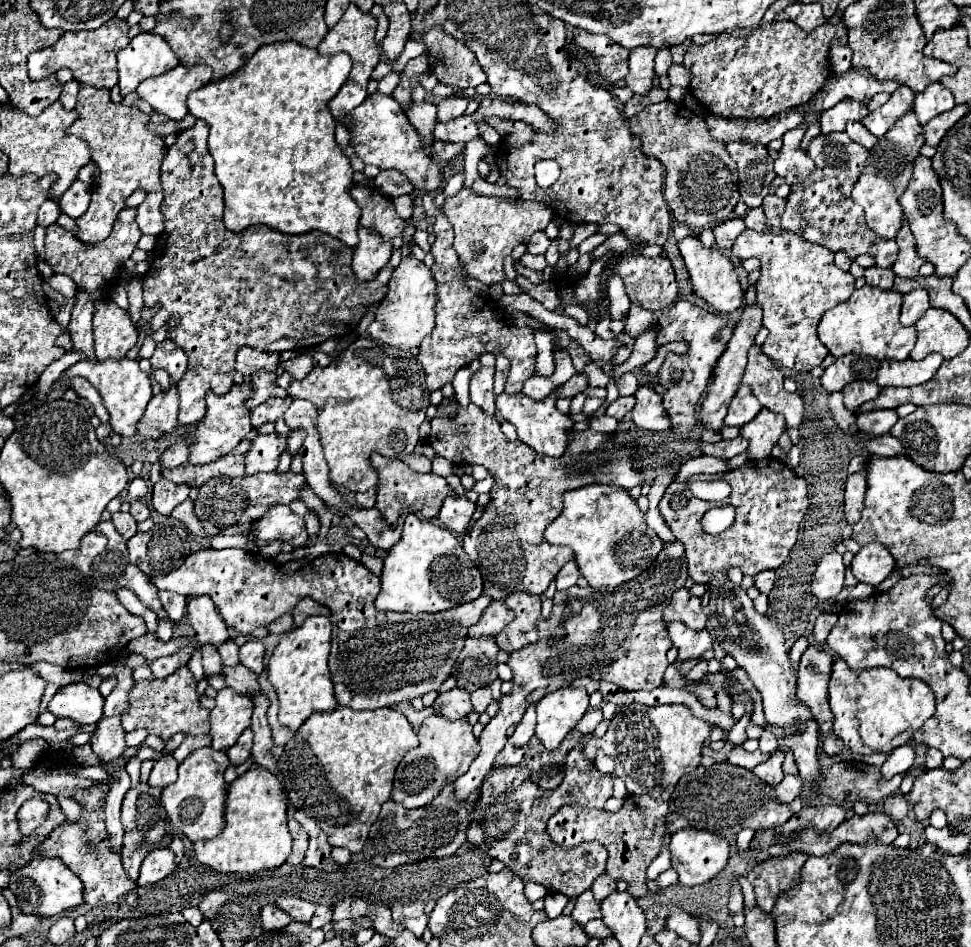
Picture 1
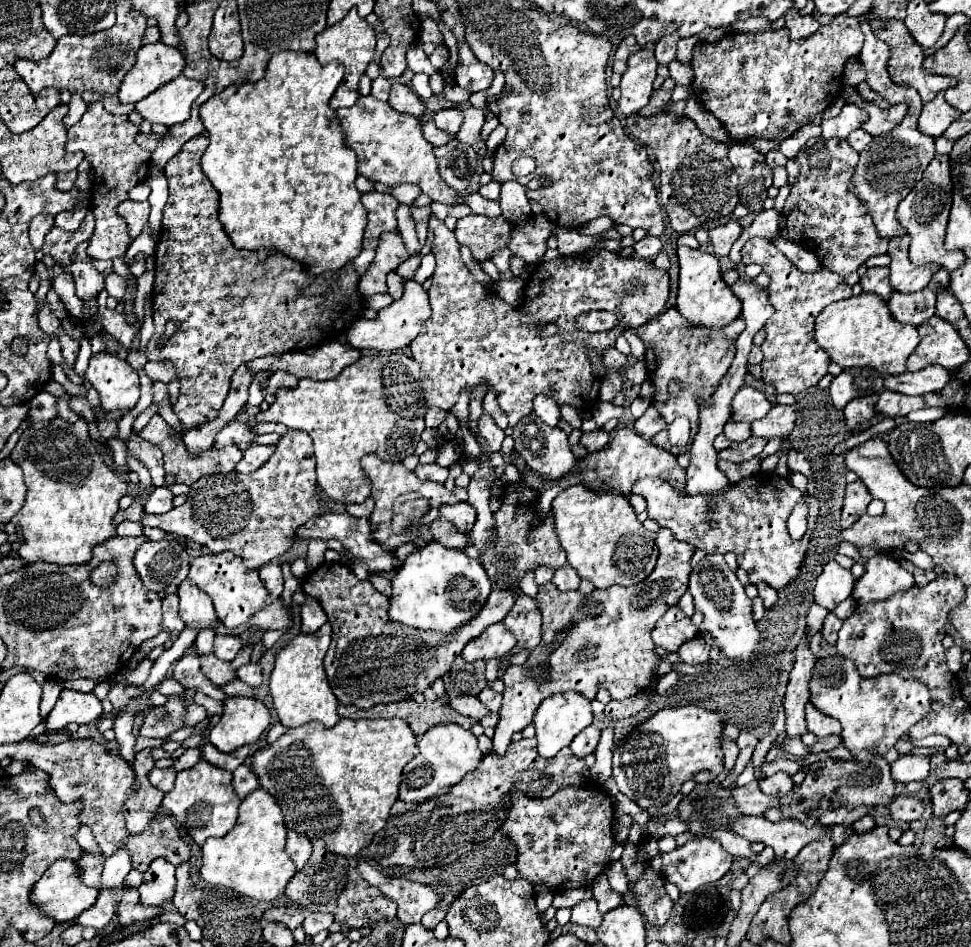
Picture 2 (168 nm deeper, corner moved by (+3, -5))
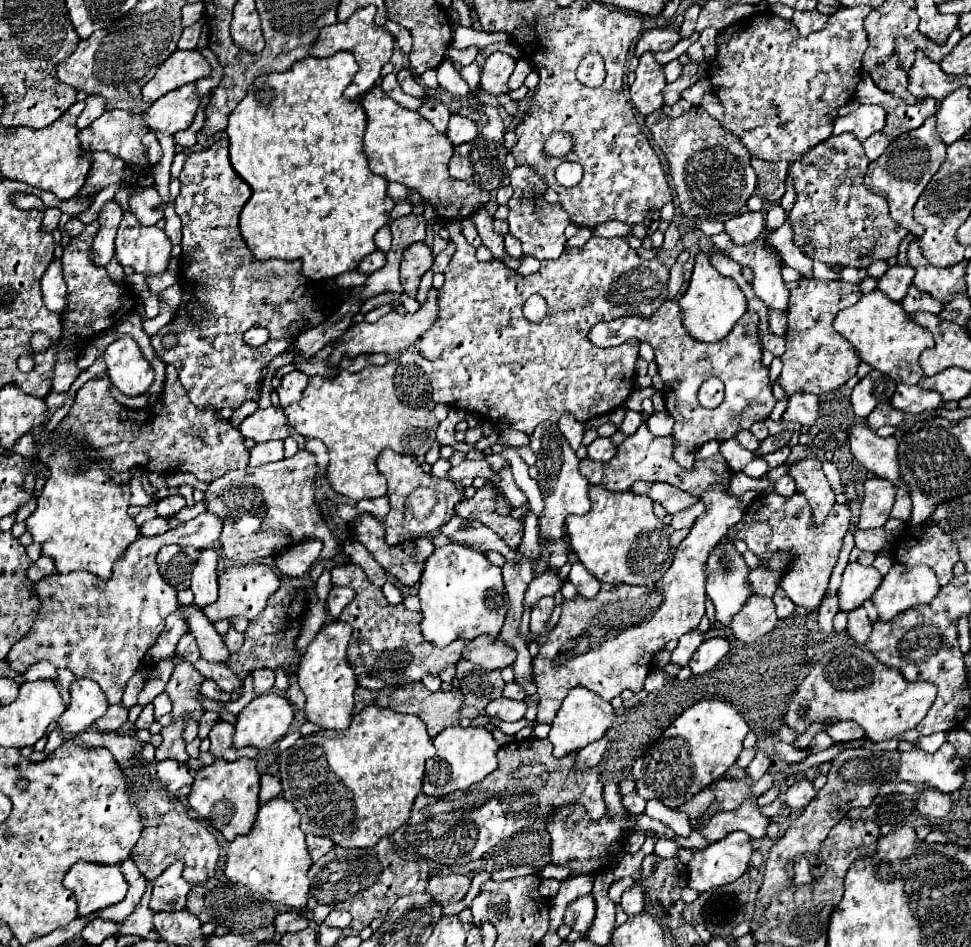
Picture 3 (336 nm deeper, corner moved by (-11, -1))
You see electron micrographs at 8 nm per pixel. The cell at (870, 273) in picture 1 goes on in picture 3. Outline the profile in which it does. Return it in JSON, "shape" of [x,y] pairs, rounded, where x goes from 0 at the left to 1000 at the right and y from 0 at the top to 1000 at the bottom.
{"shape":[[[922,280],[922,282],[916,282],[913,288],[905,295],[905,305],[920,318],[928,318],[938,301],[938,295],[940,295],[942,286],[940,282],[928,282],[928,280]]]}

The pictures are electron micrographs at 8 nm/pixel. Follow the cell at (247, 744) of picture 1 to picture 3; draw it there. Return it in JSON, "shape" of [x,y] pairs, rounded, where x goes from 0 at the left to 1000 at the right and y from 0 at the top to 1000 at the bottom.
{"shape":[[[223,761],[221,763],[221,768],[215,774],[215,780],[217,780],[215,795],[221,801],[226,801],[226,799],[234,801],[234,804],[242,804],[242,801],[248,801],[248,799],[263,801],[265,795],[267,795],[265,791],[244,791],[244,789],[240,789],[238,763],[232,763],[232,761]]]}

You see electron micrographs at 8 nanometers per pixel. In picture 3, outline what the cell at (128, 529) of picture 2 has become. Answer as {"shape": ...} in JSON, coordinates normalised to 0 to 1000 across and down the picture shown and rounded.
{"shape":[[[160,546],[160,548],[149,550],[149,552],[145,554],[145,565],[158,567],[158,565],[166,565],[166,563],[170,563],[172,559],[174,559],[172,548],[168,548],[168,546]]]}

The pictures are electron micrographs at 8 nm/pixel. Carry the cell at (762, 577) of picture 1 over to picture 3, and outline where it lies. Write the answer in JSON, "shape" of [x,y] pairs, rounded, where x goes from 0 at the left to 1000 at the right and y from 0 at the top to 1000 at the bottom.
{"shape":[[[800,622],[800,624],[798,624],[798,628],[796,628],[796,637],[798,637],[798,641],[800,641],[800,649],[802,649],[804,654],[817,649],[817,645],[819,645],[817,635],[806,626],[806,622]]]}

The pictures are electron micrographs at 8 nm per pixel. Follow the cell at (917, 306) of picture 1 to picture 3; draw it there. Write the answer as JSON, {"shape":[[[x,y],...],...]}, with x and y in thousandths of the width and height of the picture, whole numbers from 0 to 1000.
{"shape":[[[936,303],[932,316],[928,318],[930,326],[934,331],[942,331],[942,328],[955,328],[955,331],[969,331],[971,322],[967,322],[967,318],[963,318],[959,312],[949,309],[944,303]]]}

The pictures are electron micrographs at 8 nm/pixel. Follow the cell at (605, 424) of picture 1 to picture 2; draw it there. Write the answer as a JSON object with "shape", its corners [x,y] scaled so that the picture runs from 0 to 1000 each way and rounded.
{"shape":[[[613,455],[613,457],[600,457],[598,459],[598,470],[607,478],[621,474],[625,468],[627,468],[627,457],[623,457],[623,455]]]}

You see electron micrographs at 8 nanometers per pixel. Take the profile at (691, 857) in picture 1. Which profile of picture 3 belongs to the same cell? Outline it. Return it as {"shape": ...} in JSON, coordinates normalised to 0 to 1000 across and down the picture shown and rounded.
{"shape":[[[753,880],[749,884],[745,884],[745,888],[736,888],[730,894],[716,899],[712,909],[708,911],[710,918],[710,937],[724,943],[724,941],[732,941],[736,937],[755,932],[757,928],[761,928],[773,909],[773,901],[775,901],[775,892],[773,886],[769,884],[769,880]]]}

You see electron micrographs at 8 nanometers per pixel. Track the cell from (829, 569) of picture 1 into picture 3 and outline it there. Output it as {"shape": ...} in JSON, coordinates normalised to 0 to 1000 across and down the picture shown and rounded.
{"shape":[[[874,595],[868,603],[868,616],[864,622],[866,645],[878,645],[887,641],[891,633],[897,633],[899,624],[905,620],[909,607],[901,599],[891,599],[887,595]]]}

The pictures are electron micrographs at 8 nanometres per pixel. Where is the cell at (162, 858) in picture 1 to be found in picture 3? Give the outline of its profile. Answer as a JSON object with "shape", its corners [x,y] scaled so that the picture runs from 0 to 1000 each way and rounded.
{"shape":[[[176,911],[160,930],[158,930],[158,962],[186,962],[193,951],[197,932],[188,926],[188,911]]]}

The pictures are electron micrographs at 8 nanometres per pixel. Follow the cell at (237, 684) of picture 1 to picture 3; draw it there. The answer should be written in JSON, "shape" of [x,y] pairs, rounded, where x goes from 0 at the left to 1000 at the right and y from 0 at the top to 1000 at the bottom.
{"shape":[[[193,639],[188,641],[191,645],[191,654],[195,658],[195,666],[201,671],[207,694],[211,698],[221,698],[221,700],[234,700],[236,696],[236,685],[230,681],[230,673],[221,666],[221,662],[213,656],[213,652],[209,649],[207,643],[203,643],[201,639]]]}

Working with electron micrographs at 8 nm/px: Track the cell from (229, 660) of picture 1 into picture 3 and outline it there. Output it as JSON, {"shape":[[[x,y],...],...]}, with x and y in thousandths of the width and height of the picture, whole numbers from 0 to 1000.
{"shape":[[[238,664],[238,666],[234,666],[234,671],[230,673],[230,677],[232,677],[234,685],[236,685],[238,690],[242,690],[242,687],[246,687],[248,681],[250,681],[250,668]]]}

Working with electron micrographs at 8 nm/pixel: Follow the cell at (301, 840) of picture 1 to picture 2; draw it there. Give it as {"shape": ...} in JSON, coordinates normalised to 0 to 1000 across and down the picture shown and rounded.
{"shape":[[[298,878],[298,882],[296,882],[296,894],[294,897],[296,897],[296,901],[302,907],[306,918],[310,918],[318,909],[320,899],[322,899],[320,888],[308,880],[302,880],[302,878]]]}

